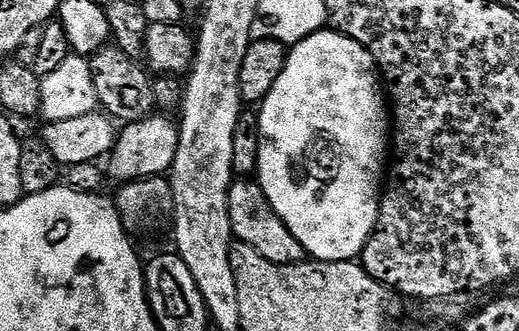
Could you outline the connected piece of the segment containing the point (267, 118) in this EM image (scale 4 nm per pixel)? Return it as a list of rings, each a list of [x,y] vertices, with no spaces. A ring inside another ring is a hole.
[[[321,31],[312,33],[306,39],[288,49],[288,61],[284,65],[282,75],[278,75],[278,83],[266,96],[258,109],[260,122],[260,146],[256,160],[256,173],[262,191],[274,207],[274,211],[286,223],[290,235],[302,243],[305,254],[317,261],[356,261],[363,254],[366,243],[376,230],[376,221],[380,217],[380,198],[382,186],[386,181],[386,166],[390,161],[390,105],[382,88],[382,78],[377,70],[376,61],[354,39],[339,31]]]

